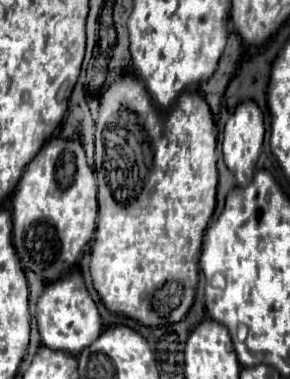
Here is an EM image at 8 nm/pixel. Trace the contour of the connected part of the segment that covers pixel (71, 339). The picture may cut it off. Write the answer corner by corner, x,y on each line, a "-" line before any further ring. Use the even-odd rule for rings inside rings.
72,272
68,278
60,278
46,286
46,290
36,302
36,320
44,346
52,350
64,350
74,356
78,356
86,346
90,346
90,342
94,342
102,332
100,312
80,272

